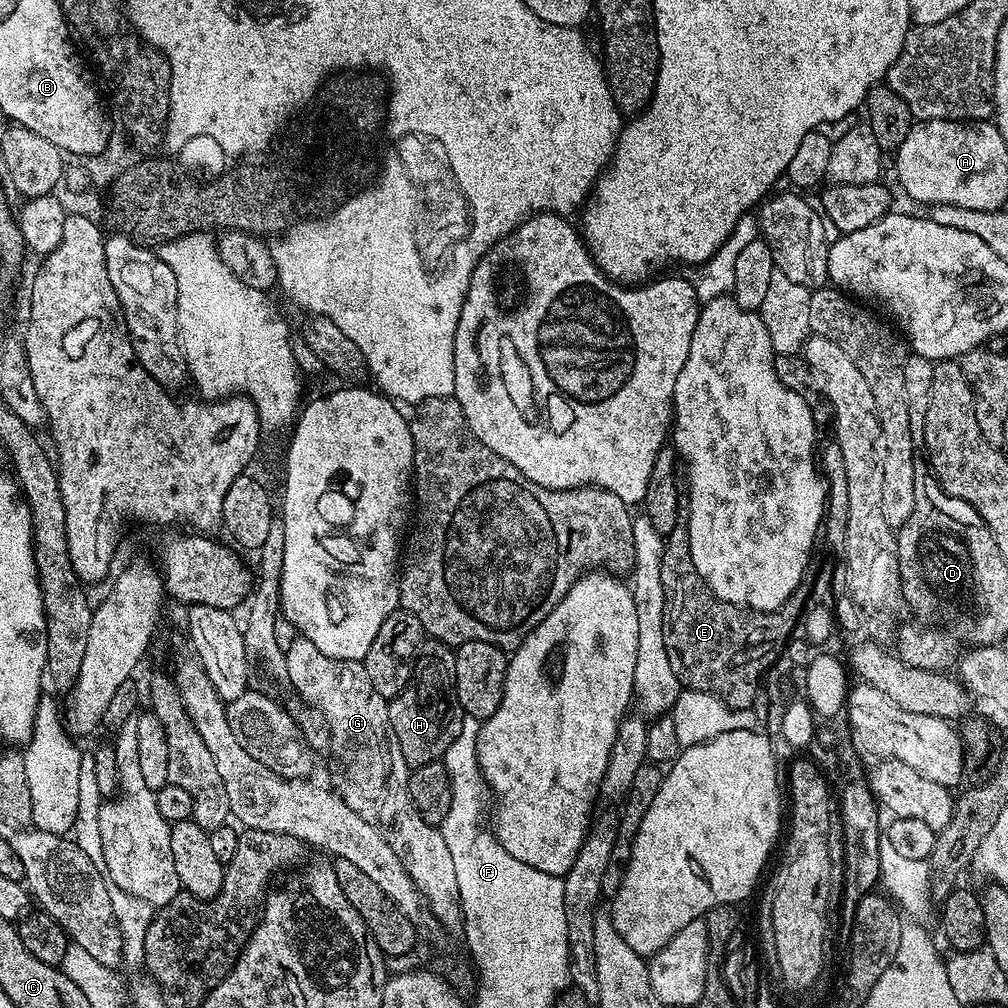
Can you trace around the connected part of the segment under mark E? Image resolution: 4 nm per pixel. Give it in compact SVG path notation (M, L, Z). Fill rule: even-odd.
M682 518L674 526L668 537L662 554L662 594L666 598L664 607L664 637L666 650L672 663L672 669L685 689L705 691L706 694L722 694L728 698L728 705L733 709L746 709L752 692L758 697L762 688L760 679L764 671L781 658L786 645L793 639L798 628L798 621L804 612L804 604L810 598L811 587L818 578L821 561L809 558L806 570L790 598L775 612L753 612L750 608L738 608L735 604L720 600L709 590L706 584L700 584L700 575L694 566L694 558L690 558L690 542L688 541L688 521Z

